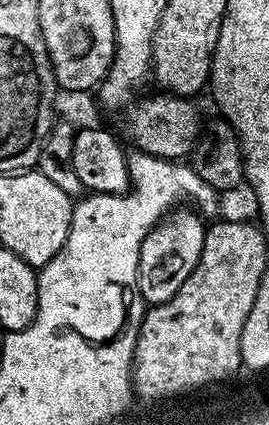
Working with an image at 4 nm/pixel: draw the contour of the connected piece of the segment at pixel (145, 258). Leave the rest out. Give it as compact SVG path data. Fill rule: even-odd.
M180 205L169 211L142 241L138 257L136 289L145 304L165 303L170 297L174 297L174 293L182 289L182 281L186 281L186 277L194 273L198 257L202 257L206 223L199 210L187 211L186 208L187 206Z

